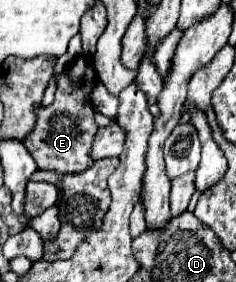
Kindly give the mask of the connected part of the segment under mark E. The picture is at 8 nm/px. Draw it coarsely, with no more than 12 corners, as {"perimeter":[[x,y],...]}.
{"perimeter":[[93,61],[57,75],[25,137],[39,169],[83,173],[99,129]]}

